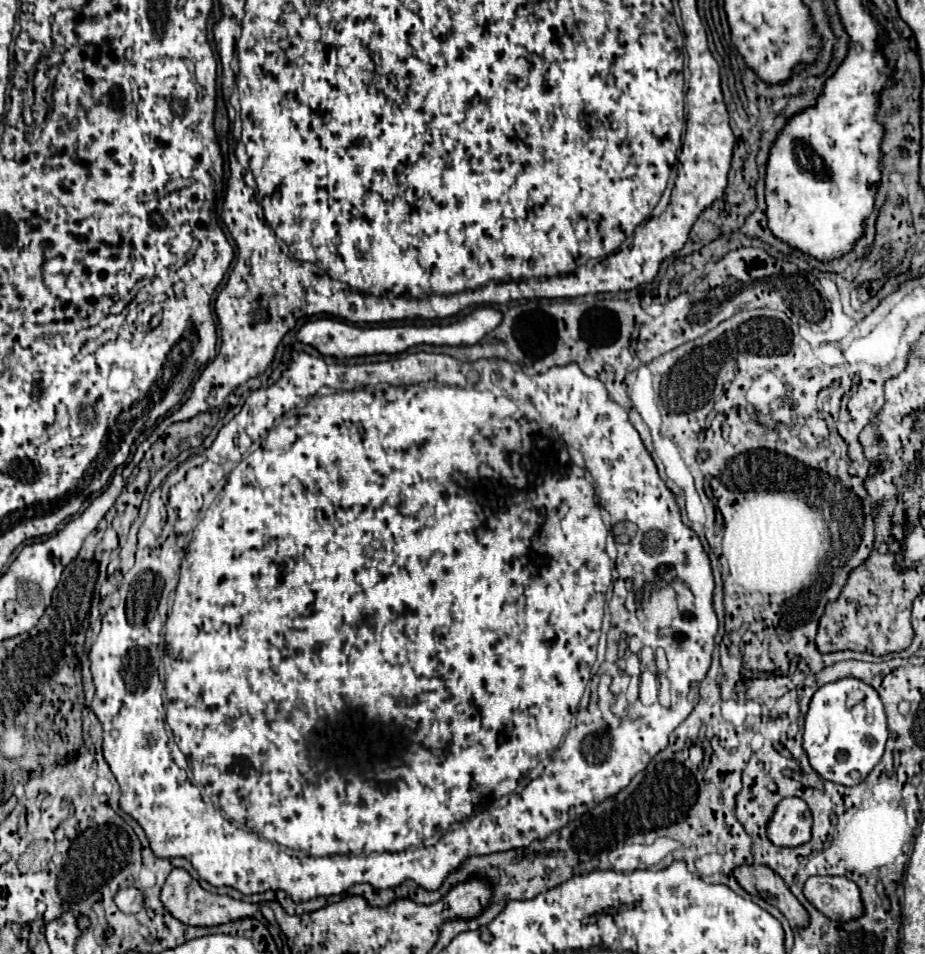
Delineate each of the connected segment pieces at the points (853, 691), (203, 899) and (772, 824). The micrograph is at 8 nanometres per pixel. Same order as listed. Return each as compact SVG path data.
M846 677L816 691L804 725L804 751L820 777L840 785L862 783L882 759L888 725L878 693L866 683Z
M172 869L172 873L168 875L168 879L162 887L160 899L172 917L176 917L184 925L192 925L192 927L214 927L214 925L236 921L236 919L254 917L254 913L256 913L256 905L252 905L252 903L244 903L244 901L236 901L228 895L204 891L198 885L198 881L192 879L188 875L188 871L184 871L184 869Z
M786 797L768 821L768 839L780 847L798 847L810 839L808 805L798 797Z

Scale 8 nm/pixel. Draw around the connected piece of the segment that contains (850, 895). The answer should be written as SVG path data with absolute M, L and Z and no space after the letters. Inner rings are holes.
M810 877L804 885L806 899L828 919L848 921L860 915L860 889L846 877Z

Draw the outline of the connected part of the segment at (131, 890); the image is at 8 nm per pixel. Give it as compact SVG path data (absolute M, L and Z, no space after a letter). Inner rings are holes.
M126 887L126 889L120 889L116 893L114 900L117 907L126 914L135 914L142 909L142 903L144 903L144 897L142 893L136 889L136 887Z

